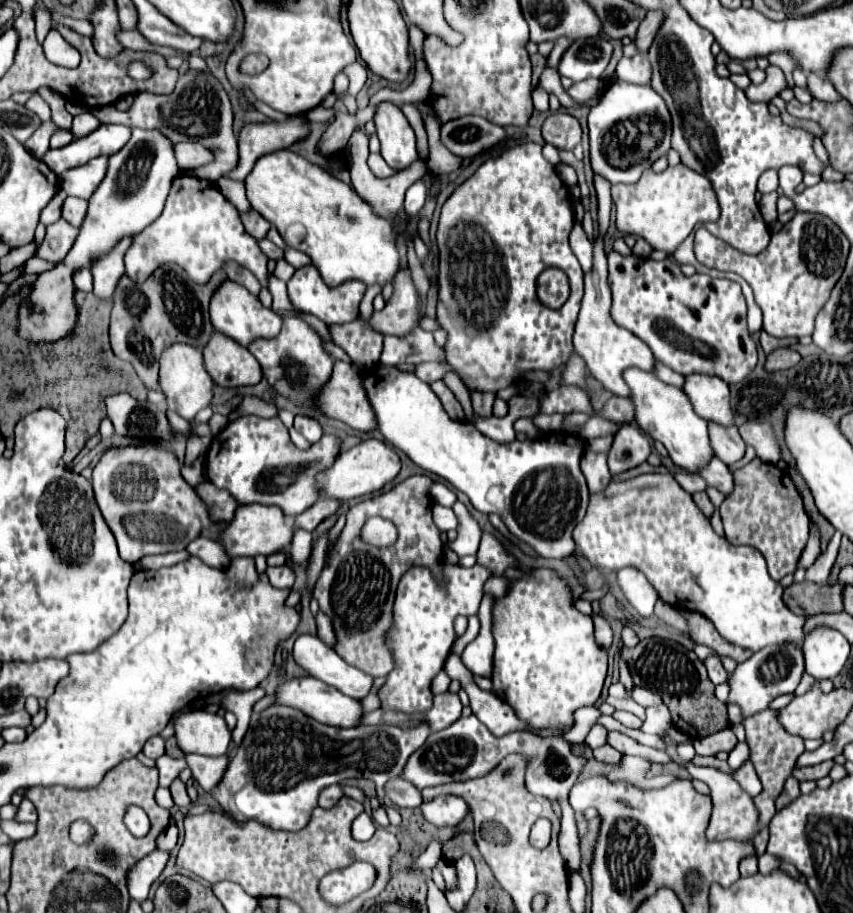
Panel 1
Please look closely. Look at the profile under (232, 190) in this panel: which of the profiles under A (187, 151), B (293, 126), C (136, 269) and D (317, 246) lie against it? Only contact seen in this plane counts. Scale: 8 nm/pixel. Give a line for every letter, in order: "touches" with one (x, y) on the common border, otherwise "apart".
A: apart
B: touches (232, 178)
C: touches (225, 198)
D: touches (246, 195)

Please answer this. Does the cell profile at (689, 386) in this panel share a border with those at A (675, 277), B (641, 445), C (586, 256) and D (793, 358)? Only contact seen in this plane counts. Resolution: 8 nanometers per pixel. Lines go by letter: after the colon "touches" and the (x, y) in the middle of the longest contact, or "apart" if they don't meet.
A: touches (708, 374)
B: apart
C: apart
D: apart

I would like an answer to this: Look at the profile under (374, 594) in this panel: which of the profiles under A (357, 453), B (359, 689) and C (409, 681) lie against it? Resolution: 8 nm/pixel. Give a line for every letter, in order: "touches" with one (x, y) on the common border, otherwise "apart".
A: touches (369, 494)
B: touches (351, 664)
C: touches (393, 602)

